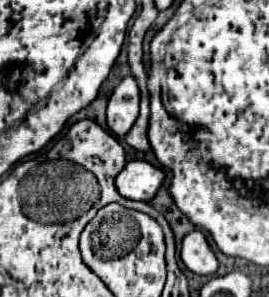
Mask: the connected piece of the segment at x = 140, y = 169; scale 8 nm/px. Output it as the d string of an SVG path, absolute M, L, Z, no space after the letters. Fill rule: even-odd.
M130 160L116 176L116 188L120 196L130 200L150 202L164 180L164 172L150 162Z

